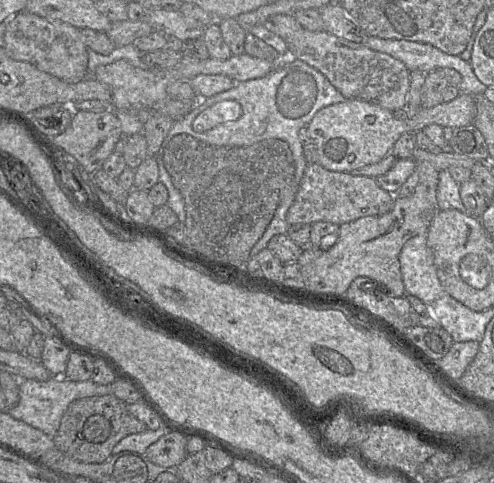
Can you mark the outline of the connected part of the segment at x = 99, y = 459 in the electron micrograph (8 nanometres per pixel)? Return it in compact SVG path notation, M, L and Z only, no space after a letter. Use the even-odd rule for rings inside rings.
M114 394L95 395L76 399L68 405L53 441L56 448L74 460L100 464L112 455L113 448L120 440L128 435L144 432L146 429L147 427L128 411L128 404Z

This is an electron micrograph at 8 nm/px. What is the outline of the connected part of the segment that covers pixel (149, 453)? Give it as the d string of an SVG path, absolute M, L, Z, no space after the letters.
M166 432L146 449L144 455L150 462L158 466L177 467L187 456L186 444L187 439L182 435Z

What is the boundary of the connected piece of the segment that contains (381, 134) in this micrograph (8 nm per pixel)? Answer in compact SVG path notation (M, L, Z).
M459 94L450 102L442 102L432 108L420 108L407 120L395 119L392 112L358 99L346 99L320 109L307 125L308 135L317 150L318 164L330 171L349 173L377 163L391 153L395 142L402 134L422 131L431 124L451 128L470 125L475 118L476 107L473 96Z

